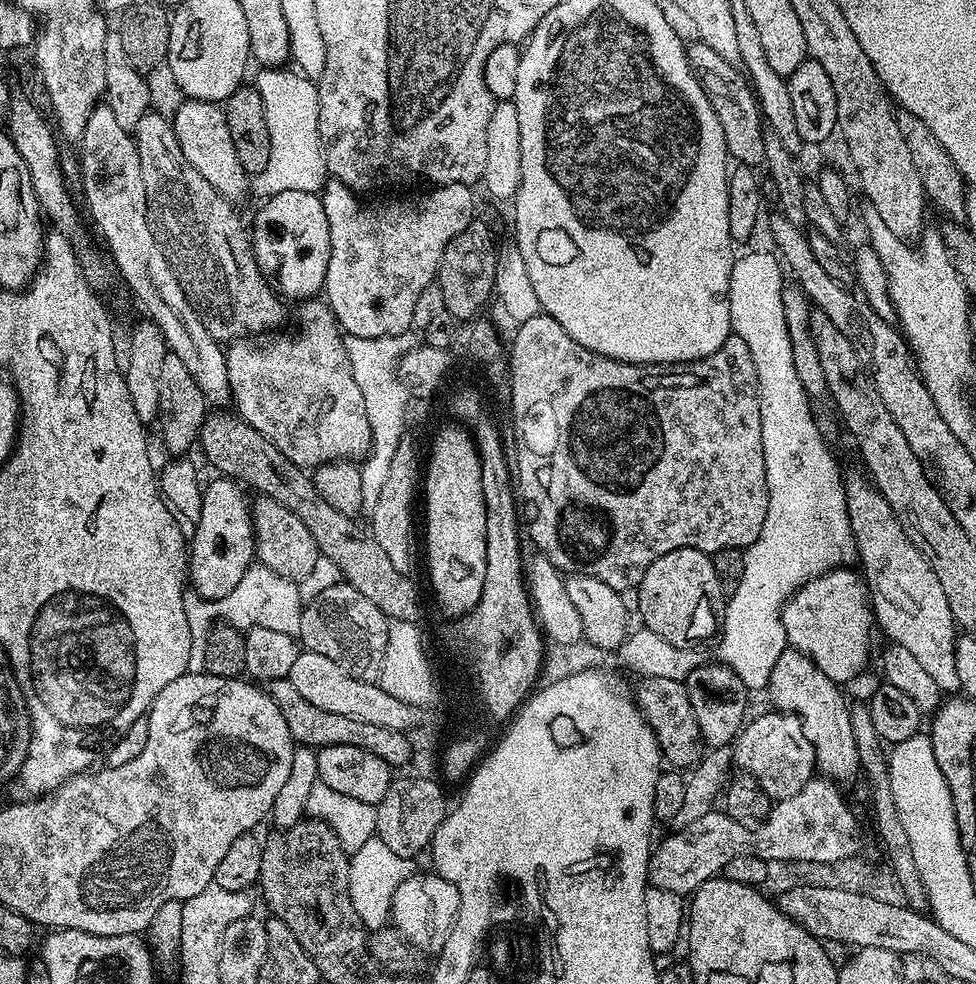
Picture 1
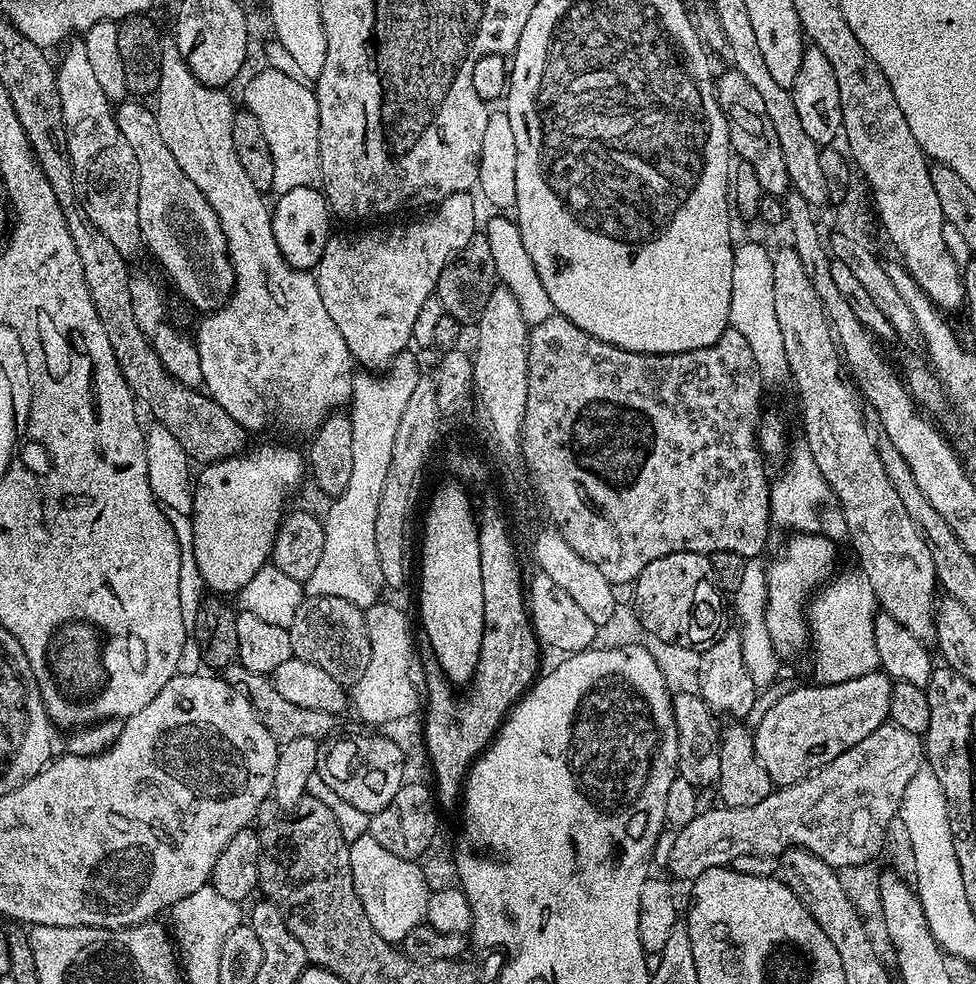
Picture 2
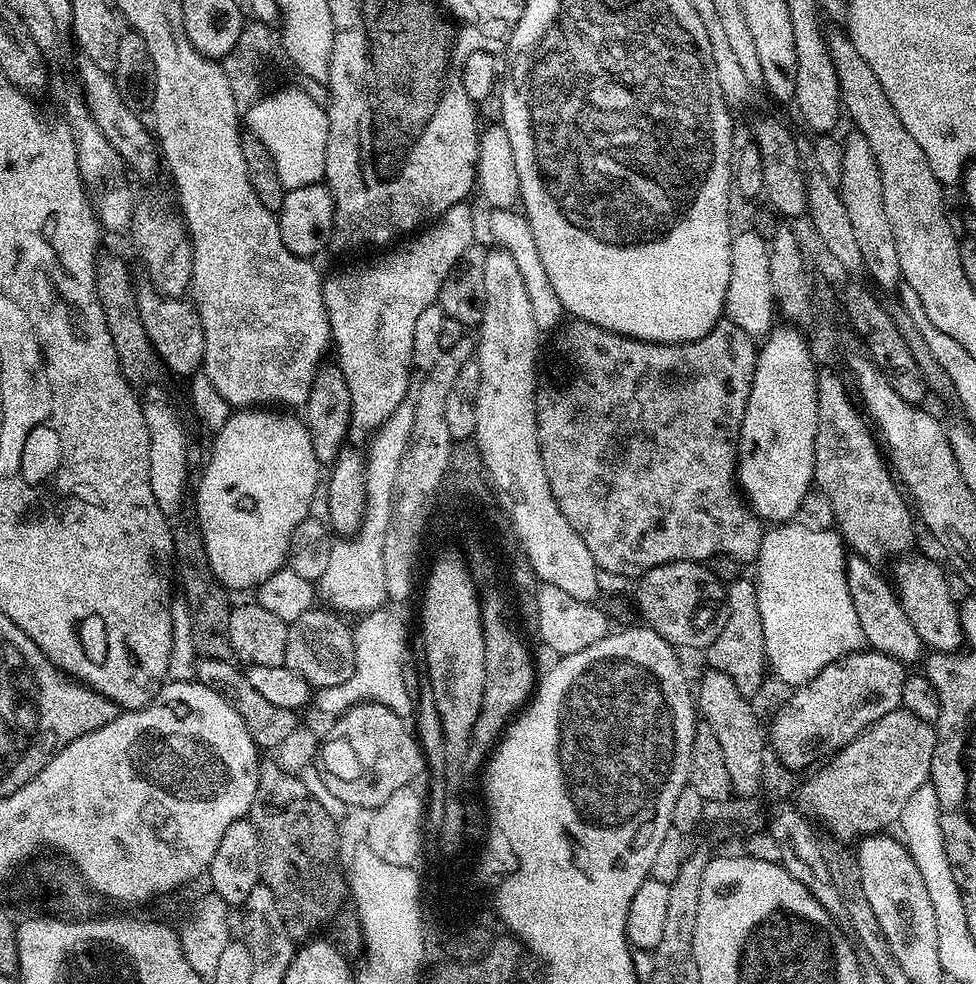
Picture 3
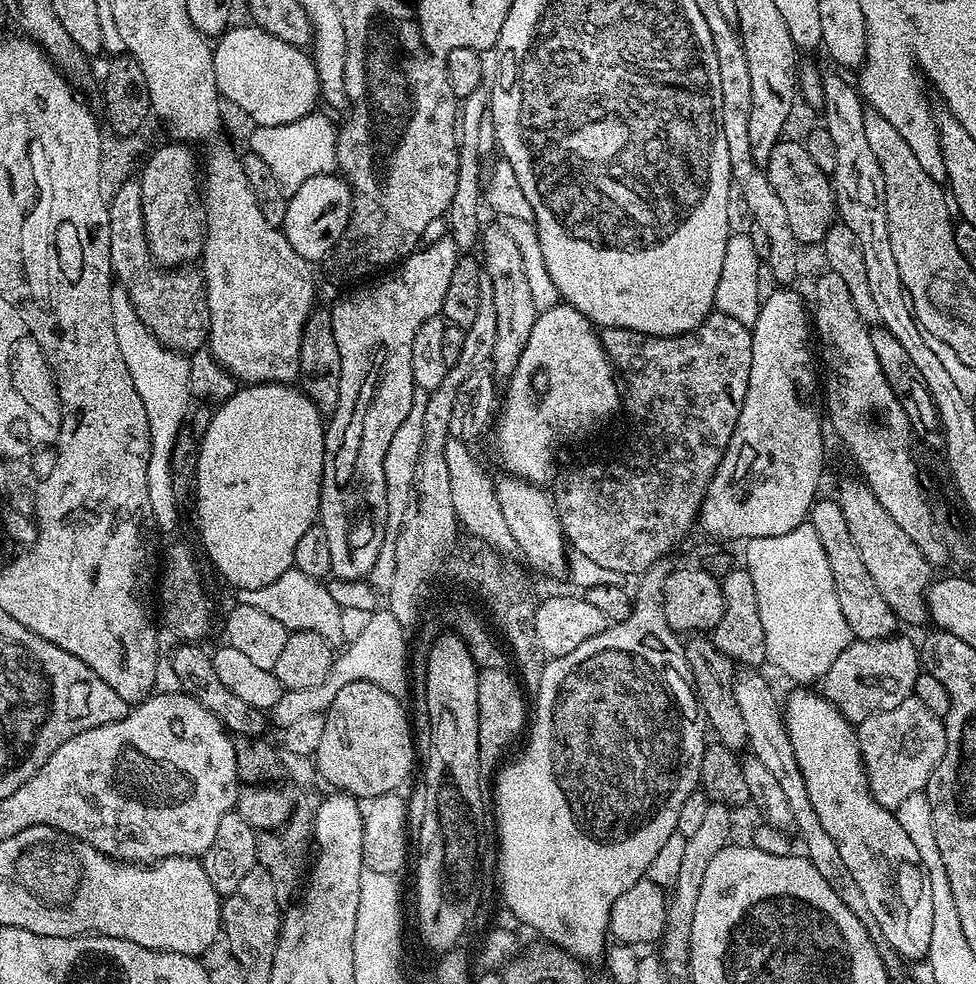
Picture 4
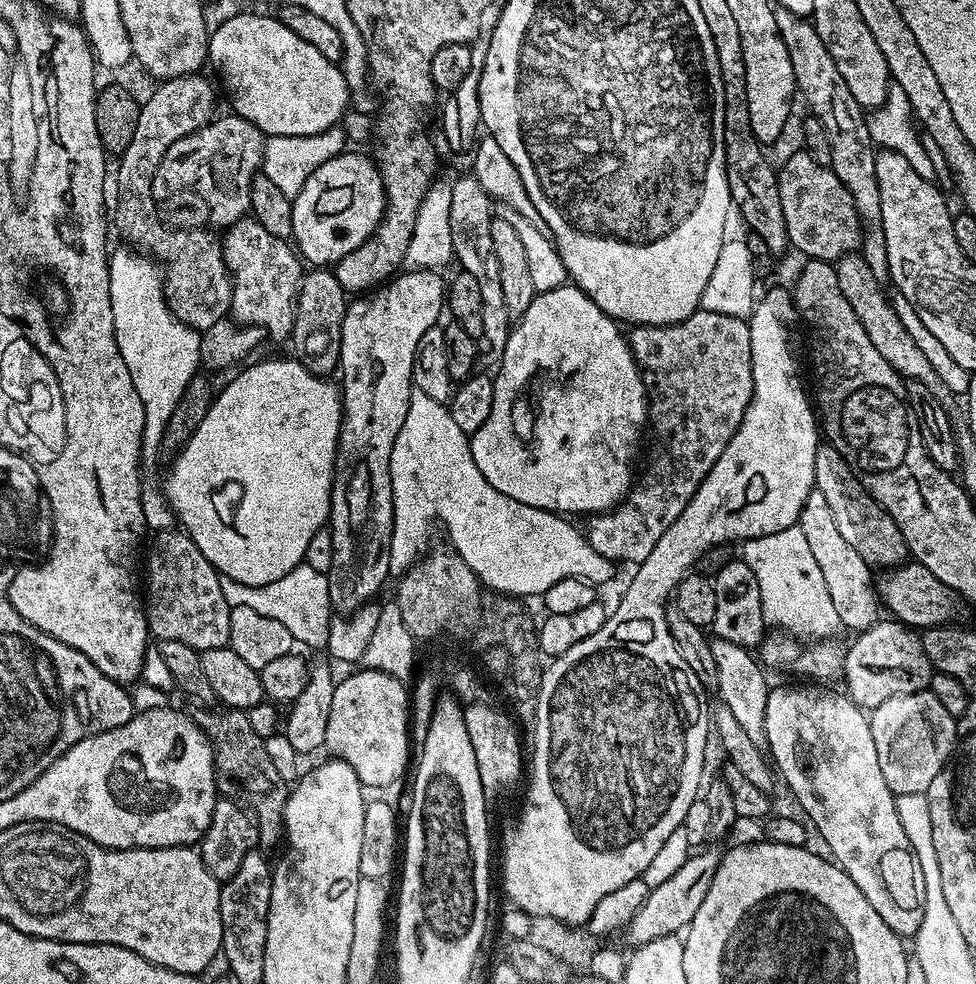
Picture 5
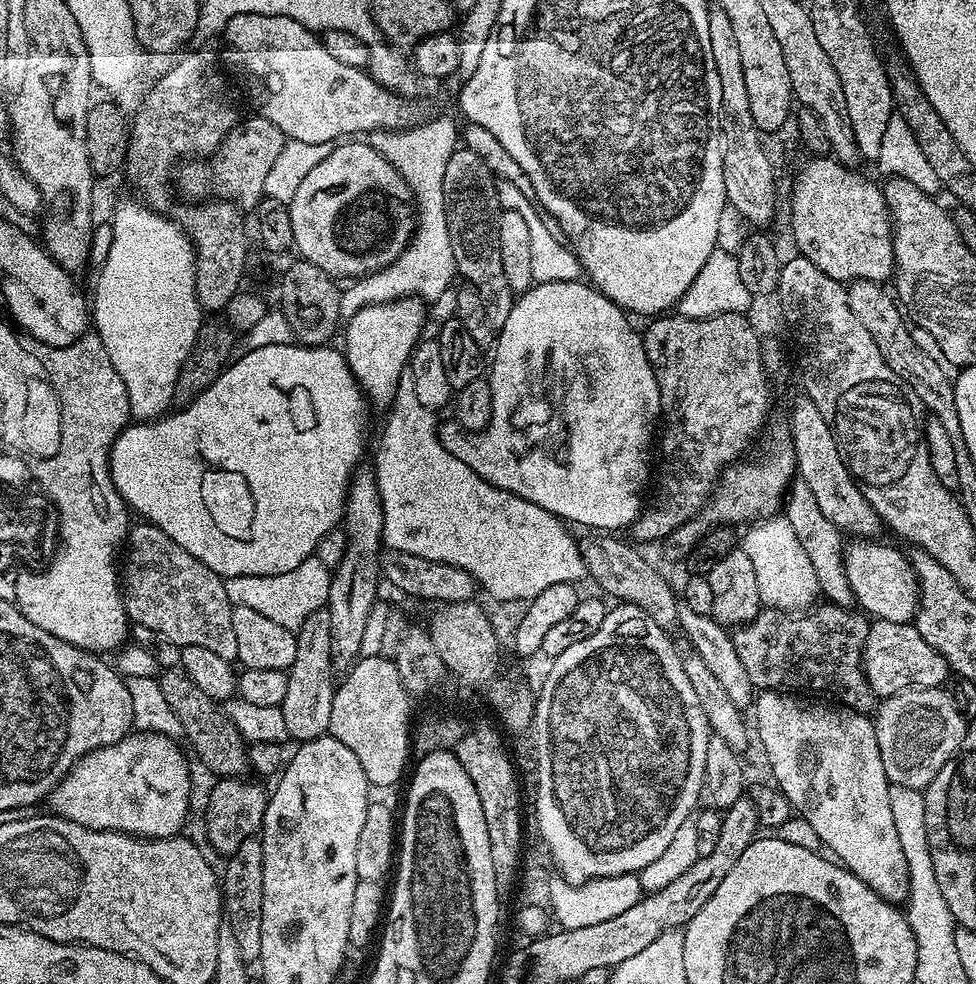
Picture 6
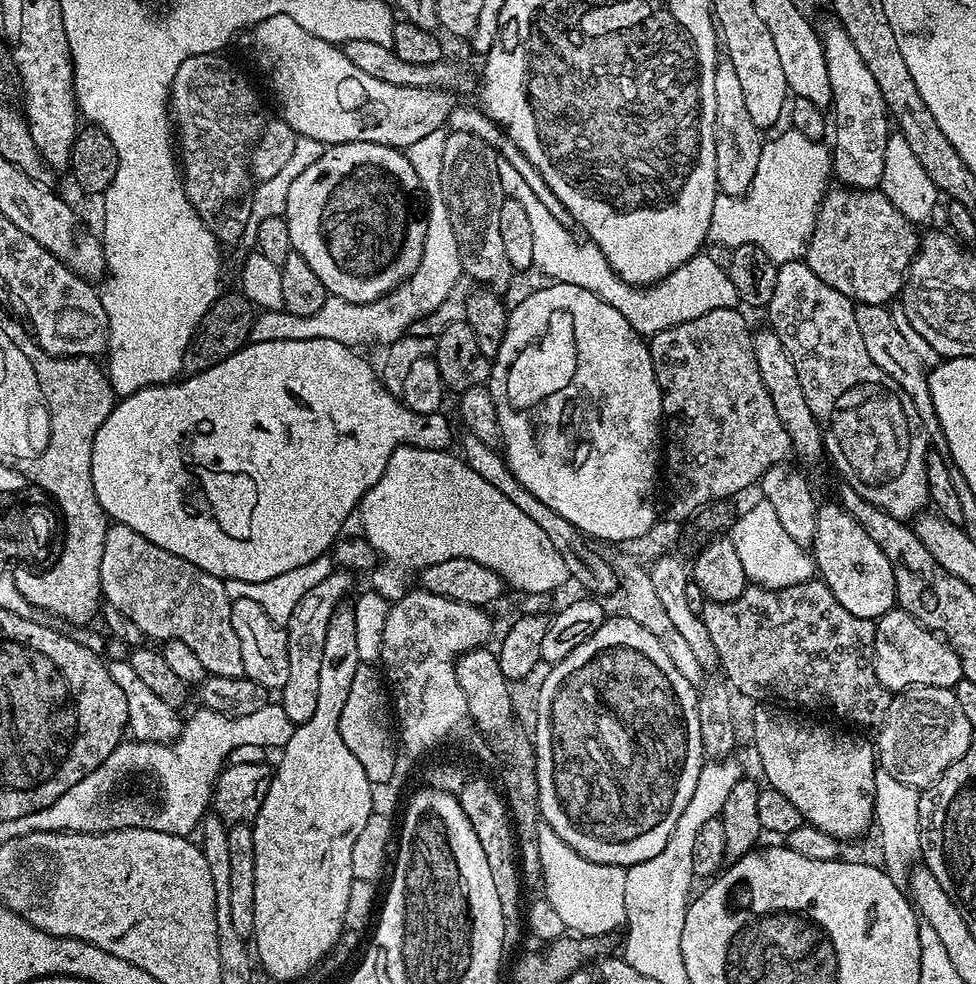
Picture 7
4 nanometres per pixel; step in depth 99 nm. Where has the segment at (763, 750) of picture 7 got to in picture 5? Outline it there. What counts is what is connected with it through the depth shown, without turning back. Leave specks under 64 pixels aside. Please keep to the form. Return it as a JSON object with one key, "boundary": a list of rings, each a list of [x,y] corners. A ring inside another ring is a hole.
{"boundary":[[[792,682],[789,688],[773,687],[769,691],[766,698],[766,728],[765,736],[766,746],[770,751],[771,761],[775,764],[780,772],[784,775],[784,780],[788,783],[790,791],[796,795],[796,800],[800,803],[800,808],[805,812],[803,815],[810,821],[811,827],[820,831],[820,836],[824,839],[824,844],[829,848],[831,859],[840,865],[840,869],[850,878],[854,878],[854,882],[858,886],[858,890],[862,890],[862,894],[866,894],[870,906],[874,906],[874,910],[878,910],[882,922],[886,922],[886,926],[890,926],[890,930],[897,932],[901,938],[915,937],[918,926],[922,926],[922,914],[926,906],[926,881],[922,878],[922,866],[918,866],[918,858],[914,854],[914,850],[910,846],[910,838],[906,838],[906,830],[902,830],[902,822],[898,819],[898,806],[896,805],[896,797],[892,795],[890,786],[886,786],[886,778],[882,774],[878,763],[878,750],[874,746],[874,734],[872,733],[872,721],[866,715],[865,709],[860,708],[849,698],[843,691],[835,692],[832,686],[817,686],[812,682]]]}

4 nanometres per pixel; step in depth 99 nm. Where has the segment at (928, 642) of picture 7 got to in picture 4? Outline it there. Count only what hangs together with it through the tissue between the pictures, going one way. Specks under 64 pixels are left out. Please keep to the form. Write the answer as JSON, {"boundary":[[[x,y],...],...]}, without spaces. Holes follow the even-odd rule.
{"boundary":[[[893,634],[885,640],[853,639],[838,658],[834,666],[822,678],[822,694],[840,709],[852,725],[858,726],[870,714],[881,708],[893,708],[898,702],[908,699],[916,691],[916,679],[922,671],[917,645],[911,644],[901,634]]]}

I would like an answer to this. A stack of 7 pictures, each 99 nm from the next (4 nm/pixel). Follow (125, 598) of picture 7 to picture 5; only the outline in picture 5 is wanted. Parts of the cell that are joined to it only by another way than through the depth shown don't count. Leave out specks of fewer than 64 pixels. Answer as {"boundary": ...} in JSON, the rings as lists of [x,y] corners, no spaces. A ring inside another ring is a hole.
{"boundary":[[[169,530],[155,533],[156,541],[152,544],[152,553],[148,556],[148,597],[143,597],[144,615],[148,617],[148,631],[157,641],[173,640],[186,642],[186,646],[202,653],[215,648],[229,647],[230,614],[232,607],[227,604],[221,591],[220,573],[204,557],[202,550],[183,530]]]}

